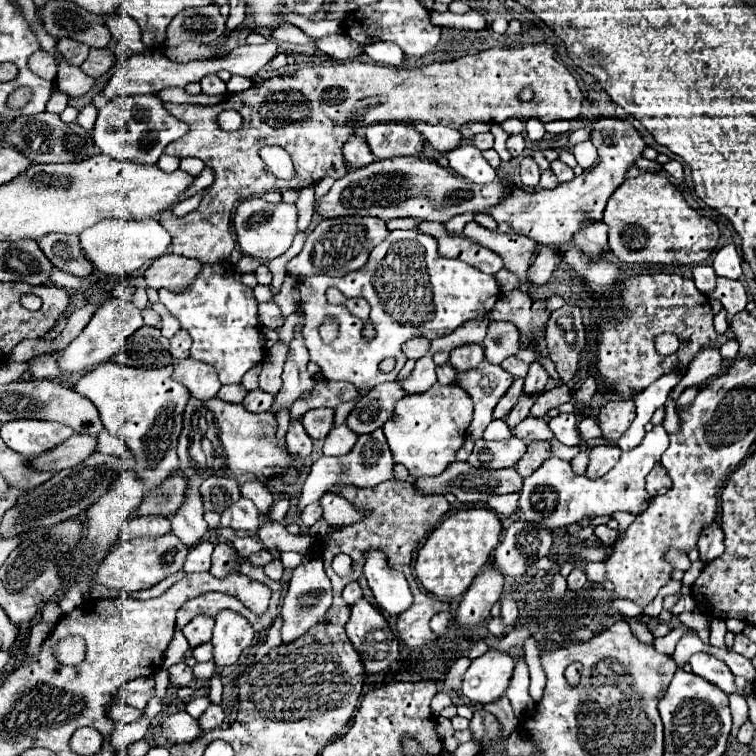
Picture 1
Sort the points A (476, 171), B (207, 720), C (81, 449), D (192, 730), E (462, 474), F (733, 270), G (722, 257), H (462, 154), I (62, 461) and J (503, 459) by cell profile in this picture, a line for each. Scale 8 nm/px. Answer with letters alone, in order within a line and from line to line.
A H
B
C I
D
E
F G
J

